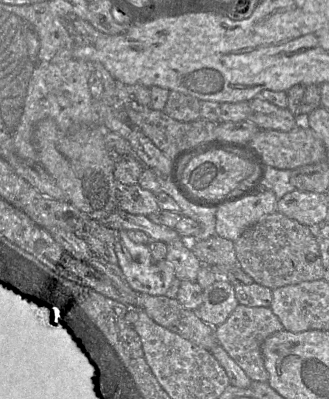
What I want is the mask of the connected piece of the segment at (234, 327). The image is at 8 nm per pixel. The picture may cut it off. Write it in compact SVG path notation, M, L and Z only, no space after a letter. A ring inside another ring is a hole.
M238 304L224 323L214 327L218 343L252 381L258 382L268 381L261 352L262 343L270 335L281 330L284 330L283 325L269 307L250 307L241 304Z

